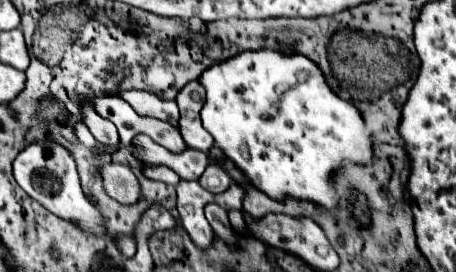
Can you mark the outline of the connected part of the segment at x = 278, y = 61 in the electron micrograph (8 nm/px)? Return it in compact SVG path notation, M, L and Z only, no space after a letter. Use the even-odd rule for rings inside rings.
M266 49L242 51L234 57L236 67L232 59L226 59L218 65L214 63L214 67L208 67L198 79L206 91L206 101L202 107L202 125L214 137L214 145L230 161L236 163L236 167L246 175L252 187L256 187L270 199L284 203L290 197L296 201L310 201L326 209L336 209L338 205L338 195L334 187L336 171L346 163L366 167L376 161L372 133L366 127L358 107L354 107L350 101L334 99L334 95L326 91L328 87L324 87L328 83L318 65L298 53L286 55L282 51ZM277 149L294 149L294 152L289 154Z

